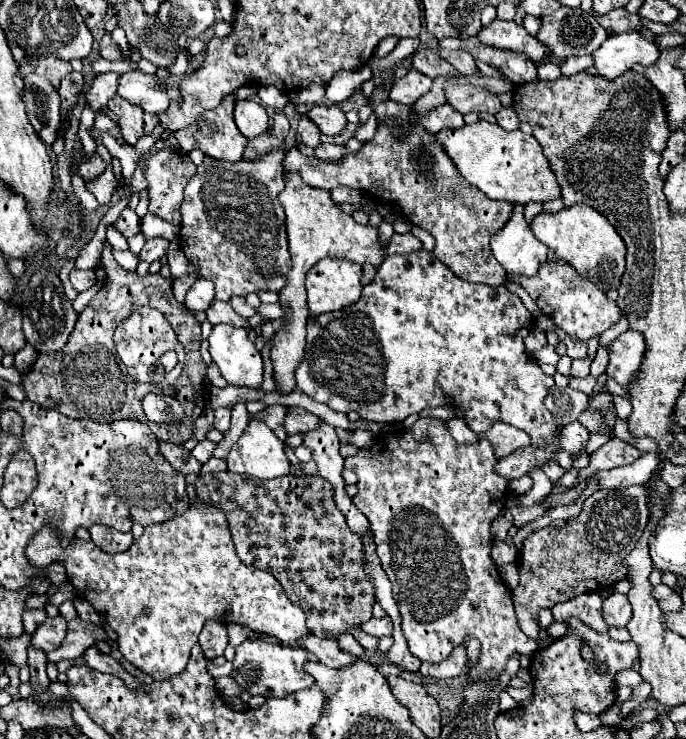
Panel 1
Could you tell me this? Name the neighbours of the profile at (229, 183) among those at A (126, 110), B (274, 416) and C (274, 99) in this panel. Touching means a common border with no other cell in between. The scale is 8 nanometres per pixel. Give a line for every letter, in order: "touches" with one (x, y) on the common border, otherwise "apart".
A: apart
B: apart
C: apart

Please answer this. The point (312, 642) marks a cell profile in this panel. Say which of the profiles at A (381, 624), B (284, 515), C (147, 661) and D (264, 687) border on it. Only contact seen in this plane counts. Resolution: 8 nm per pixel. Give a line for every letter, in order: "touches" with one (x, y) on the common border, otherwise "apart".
A: apart
B: touches (323, 637)
C: touches (301, 637)
D: touches (303, 648)

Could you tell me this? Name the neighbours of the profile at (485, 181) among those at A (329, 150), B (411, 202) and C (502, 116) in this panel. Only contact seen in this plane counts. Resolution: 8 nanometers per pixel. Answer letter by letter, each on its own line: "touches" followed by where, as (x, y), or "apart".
A: apart
B: touches (466, 179)
C: touches (506, 129)

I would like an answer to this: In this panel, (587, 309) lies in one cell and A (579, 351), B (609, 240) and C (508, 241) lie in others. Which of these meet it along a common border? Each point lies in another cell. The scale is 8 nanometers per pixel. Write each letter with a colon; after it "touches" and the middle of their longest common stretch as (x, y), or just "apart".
A: touches (572, 338)
B: touches (580, 274)
C: touches (525, 276)

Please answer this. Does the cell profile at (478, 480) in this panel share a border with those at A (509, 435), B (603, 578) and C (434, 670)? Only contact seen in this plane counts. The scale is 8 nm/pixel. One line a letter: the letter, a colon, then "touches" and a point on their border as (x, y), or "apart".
A: touches (491, 446)
B: touches (517, 620)
C: touches (443, 659)

